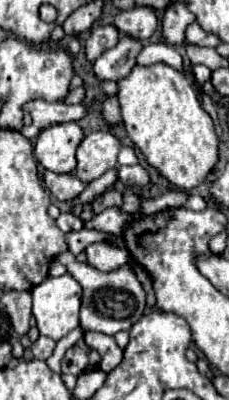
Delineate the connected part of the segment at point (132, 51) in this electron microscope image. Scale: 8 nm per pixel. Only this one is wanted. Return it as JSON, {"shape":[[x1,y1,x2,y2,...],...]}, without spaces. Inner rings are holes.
{"shape":[[121,37,115,47,101,53,101,57,93,63,95,75,101,81,105,81,105,79,117,81,117,79,127,77,131,73,131,69,135,67,135,57,139,55,141,49,143,49,143,43,139,39]]}

